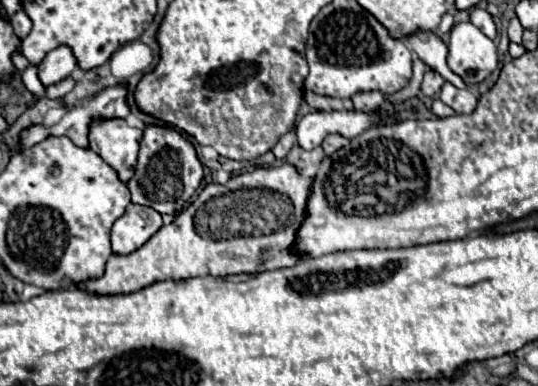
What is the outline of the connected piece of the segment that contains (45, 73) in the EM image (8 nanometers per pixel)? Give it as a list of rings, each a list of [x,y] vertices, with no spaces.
[[[61,45],[59,49],[53,49],[51,53],[47,53],[47,57],[39,63],[37,69],[39,69],[41,83],[49,87],[67,79],[75,67],[77,65],[75,65],[75,57],[71,57],[71,49]]]

